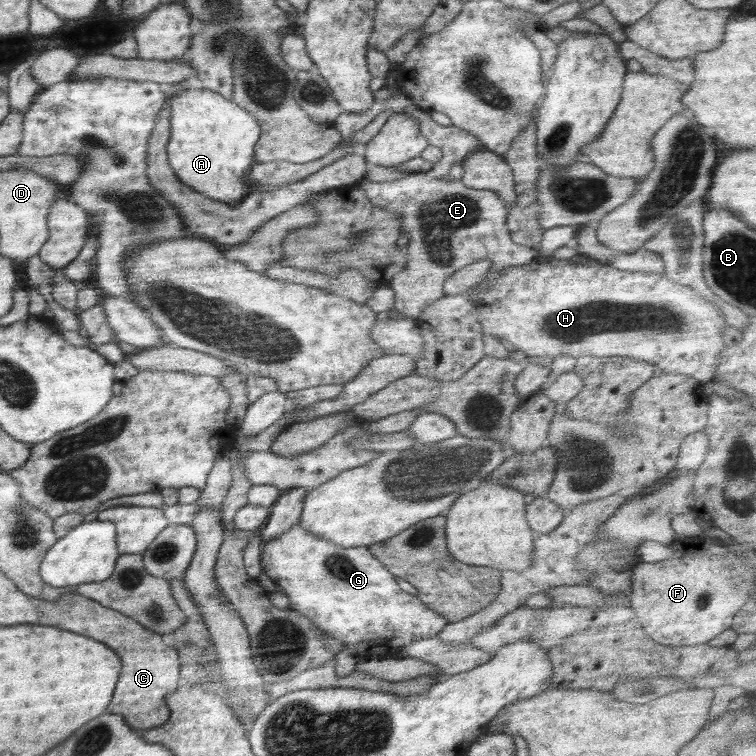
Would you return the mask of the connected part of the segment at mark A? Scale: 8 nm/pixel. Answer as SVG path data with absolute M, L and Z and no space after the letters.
M193 85L189 90L171 99L170 140L166 145L170 166L178 180L212 200L235 206L250 193L248 185L244 183L244 176L252 164L257 162L254 146L260 135L260 125L256 122L256 118L220 94L196 89Z

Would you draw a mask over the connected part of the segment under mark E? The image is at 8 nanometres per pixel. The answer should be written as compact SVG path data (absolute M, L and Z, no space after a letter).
M416 105L406 106L401 114L408 114L418 122L420 134L427 138L430 145L440 147L443 157L436 162L430 170L412 172L405 177L391 182L375 182L362 178L357 184L370 199L370 203L386 211L396 211L402 219L400 224L404 234L410 235L406 248L406 265L404 270L392 276L387 284L394 290L395 302L393 311L397 316L418 318L420 312L431 302L444 296L444 282L448 280L460 268L479 260L486 260L490 270L488 275L499 273L502 269L512 266L522 266L532 262L538 255L537 249L514 244L507 230L507 204L498 196L496 191L490 189L468 188L461 180L445 180L444 176L450 175L450 167L456 162L462 162L472 152L484 147L474 133L462 130L454 125L442 126L430 118L431 110L421 109Z

